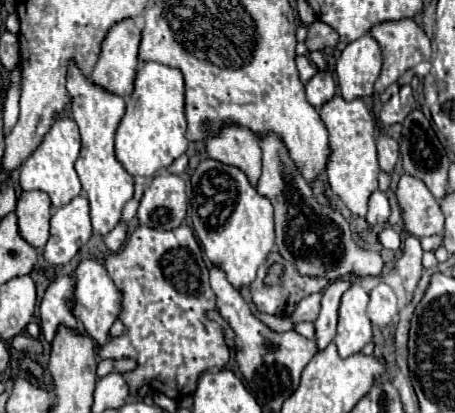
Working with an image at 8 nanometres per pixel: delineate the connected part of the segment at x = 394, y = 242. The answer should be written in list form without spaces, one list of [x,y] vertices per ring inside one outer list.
[[[390,226],[382,228],[380,234],[378,234],[378,242],[384,246],[384,248],[390,248],[390,250],[398,250],[400,248],[400,238],[398,238],[398,232]]]

